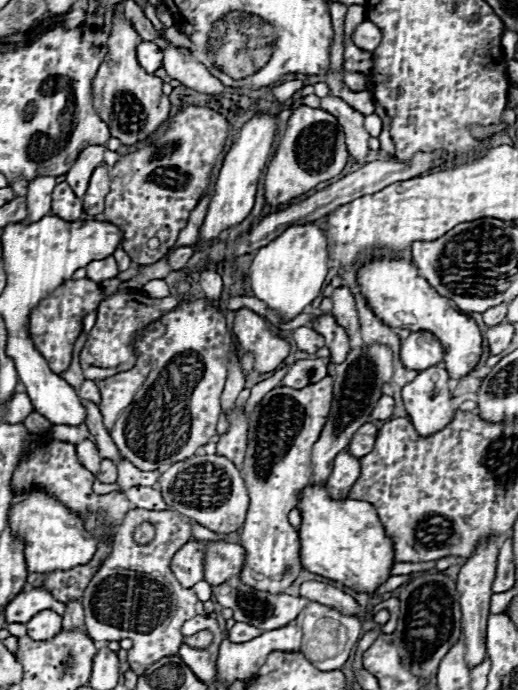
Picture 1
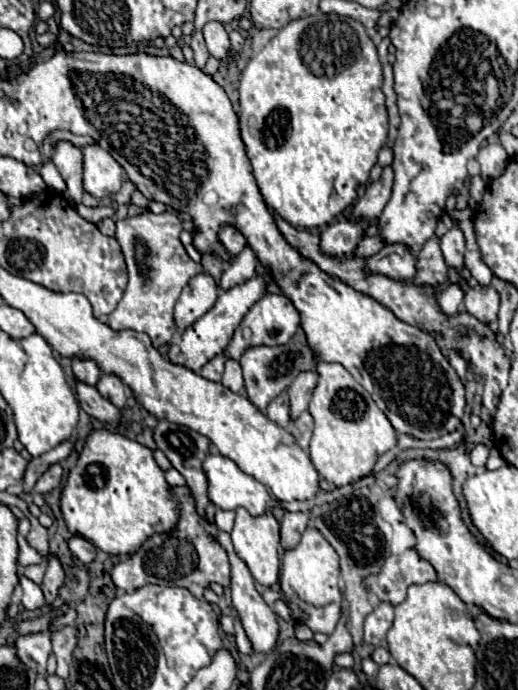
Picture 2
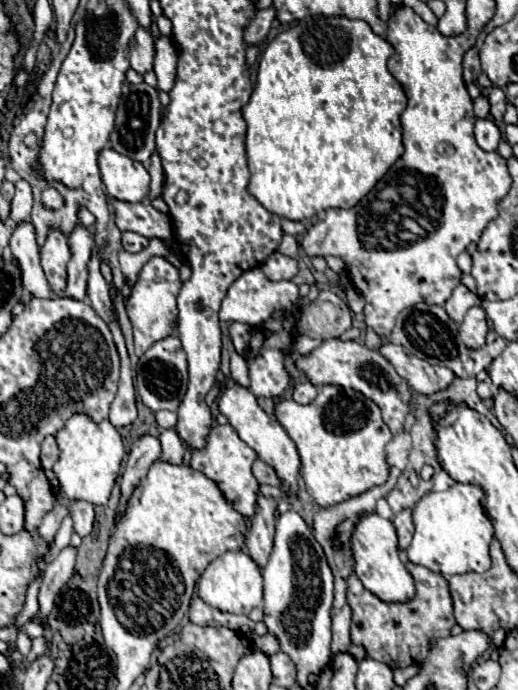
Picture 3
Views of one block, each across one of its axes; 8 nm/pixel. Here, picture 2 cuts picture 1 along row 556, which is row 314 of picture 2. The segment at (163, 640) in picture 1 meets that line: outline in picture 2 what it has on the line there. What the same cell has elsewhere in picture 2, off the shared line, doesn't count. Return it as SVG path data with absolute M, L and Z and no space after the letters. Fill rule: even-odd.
M142 212L138 216L126 216L124 220L116 222L116 240L122 246L126 264L128 264L128 286L124 290L124 298L118 302L116 310L108 314L108 326L112 330L136 330L150 336L152 344L158 348L162 344L168 344L172 340L172 334L176 330L172 312L174 304L182 292L182 288L188 284L192 276L196 276L202 266L196 264L184 250L180 242L182 222L176 214L152 214ZM138 240L146 242L148 254L144 256L144 276L140 276L140 268L134 256L134 248Z

